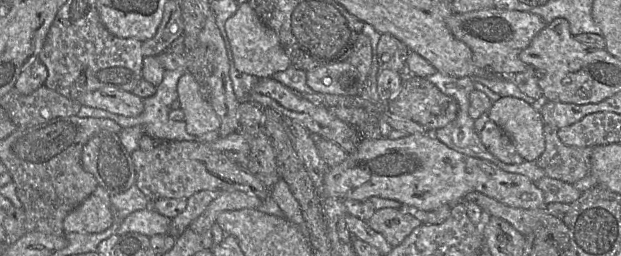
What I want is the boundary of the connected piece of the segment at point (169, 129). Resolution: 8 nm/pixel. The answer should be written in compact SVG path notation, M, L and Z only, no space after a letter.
M186 67L177 68L175 70L165 70L162 82L156 87L154 95L144 98L144 110L141 114L135 117L127 117L115 114L103 109L93 108L89 106L81 106L77 116L79 117L94 117L111 119L118 123L122 128L135 125L142 125L145 128L145 133L154 138L157 142L162 141L196 141L197 136L191 135L186 131L186 123L184 120L175 121L169 118L171 104L178 100L177 85L180 77L187 72Z

